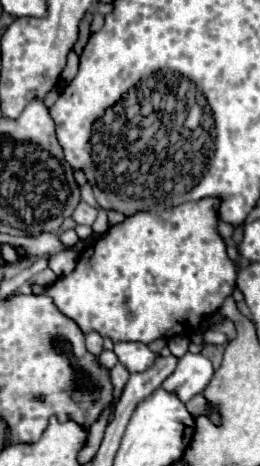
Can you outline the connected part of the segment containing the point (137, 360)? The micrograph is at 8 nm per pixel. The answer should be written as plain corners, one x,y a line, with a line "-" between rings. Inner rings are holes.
116,342
114,344
114,354
118,356
118,362
130,374
148,370
156,362
156,356
158,356
142,342

